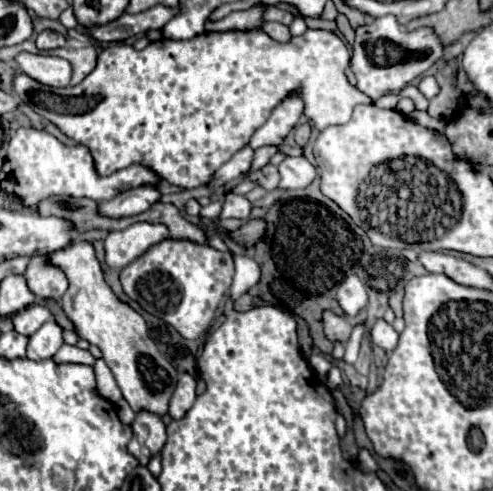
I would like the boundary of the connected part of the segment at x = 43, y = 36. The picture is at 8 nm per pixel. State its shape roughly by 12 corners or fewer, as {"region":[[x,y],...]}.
{"region":[[45,30],[35,40],[39,50],[65,46],[65,36]]}

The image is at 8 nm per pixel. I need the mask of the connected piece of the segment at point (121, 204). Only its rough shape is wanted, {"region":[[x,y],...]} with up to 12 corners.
{"region":[[155,186],[119,192],[97,202],[99,214],[125,218],[141,214],[159,198]]}

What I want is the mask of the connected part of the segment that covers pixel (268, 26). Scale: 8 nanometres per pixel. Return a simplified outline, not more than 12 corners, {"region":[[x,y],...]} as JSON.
{"region":[[263,22],[259,30],[277,42],[289,42],[289,28],[281,22]]}

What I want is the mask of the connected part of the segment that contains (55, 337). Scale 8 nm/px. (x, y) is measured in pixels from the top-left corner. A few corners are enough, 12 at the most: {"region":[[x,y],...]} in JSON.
{"region":[[43,324],[27,346],[29,360],[47,360],[63,346],[61,326]]}

